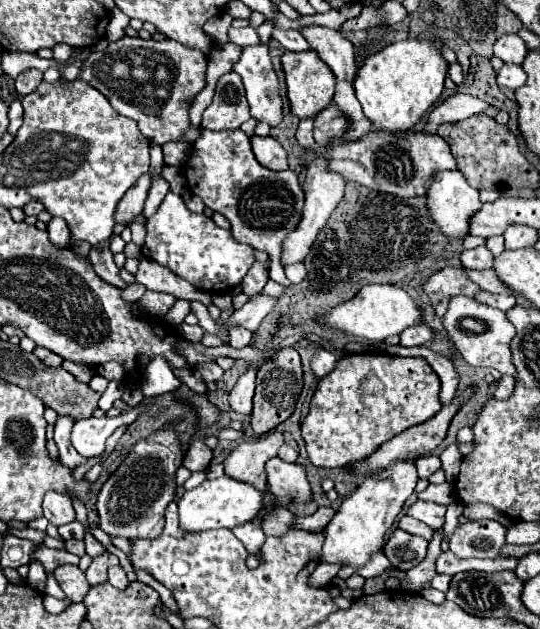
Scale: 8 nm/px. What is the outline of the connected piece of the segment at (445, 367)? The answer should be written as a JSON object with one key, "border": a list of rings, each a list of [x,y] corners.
{"border":[[[379,343],[376,347],[391,355],[419,355],[419,357],[427,359],[427,363],[433,367],[433,371],[441,379],[441,403],[447,405],[451,401],[451,397],[455,397],[457,383],[459,383],[459,373],[457,373],[451,359],[447,359],[447,357],[443,357],[443,355],[431,351],[431,349],[425,349],[425,347],[409,348],[402,345],[390,346],[384,343]]]}

